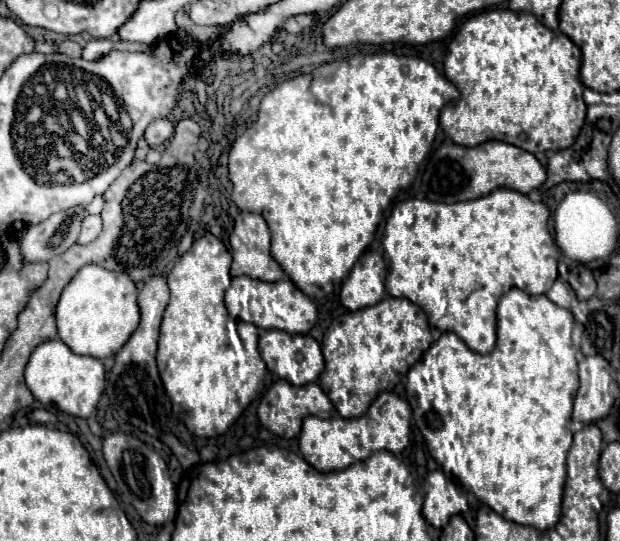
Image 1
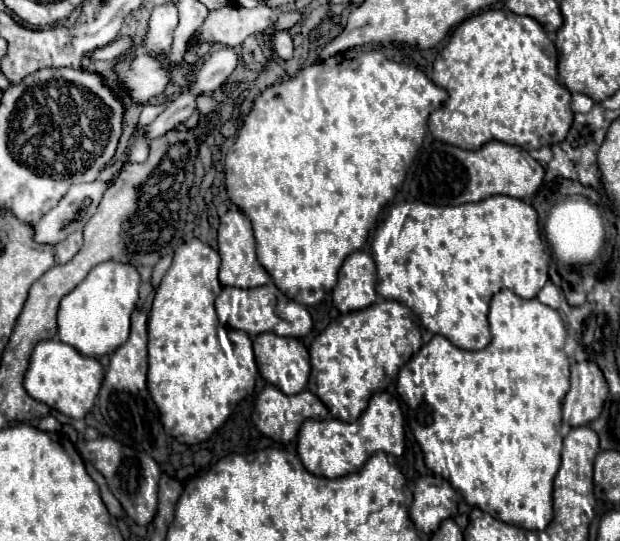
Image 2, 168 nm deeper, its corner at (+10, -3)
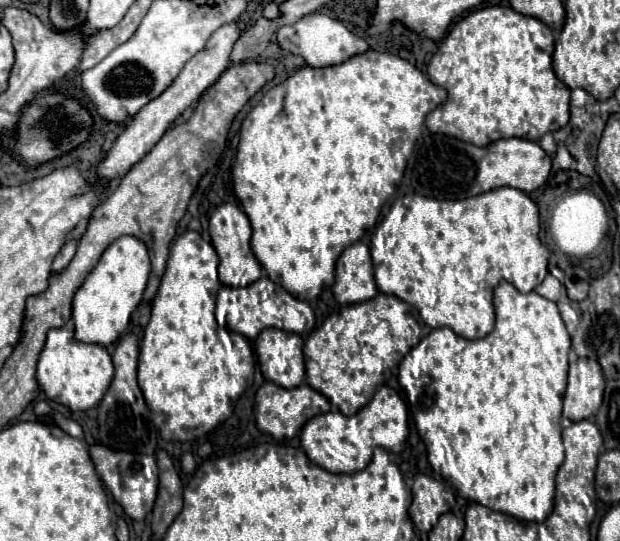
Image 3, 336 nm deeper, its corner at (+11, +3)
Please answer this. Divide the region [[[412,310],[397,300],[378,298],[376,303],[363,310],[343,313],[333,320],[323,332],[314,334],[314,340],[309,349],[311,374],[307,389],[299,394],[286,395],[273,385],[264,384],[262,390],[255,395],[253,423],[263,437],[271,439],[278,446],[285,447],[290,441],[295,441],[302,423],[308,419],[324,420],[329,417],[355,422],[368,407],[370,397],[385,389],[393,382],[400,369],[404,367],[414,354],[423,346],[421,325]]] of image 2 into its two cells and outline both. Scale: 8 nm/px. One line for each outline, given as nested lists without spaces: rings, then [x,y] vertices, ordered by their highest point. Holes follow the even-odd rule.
[[[378,298],[376,303],[370,305],[368,308],[363,310],[352,311],[350,313],[343,313],[339,318],[333,320],[323,332],[320,334],[314,334],[314,340],[311,342],[309,349],[310,363],[311,363],[311,374],[308,379],[307,389],[310,389],[310,392],[313,392],[318,396],[318,399],[325,404],[328,411],[331,413],[331,417],[337,418],[337,420],[343,420],[344,422],[355,422],[358,417],[365,411],[365,408],[368,407],[370,397],[374,393],[379,393],[379,391],[385,391],[385,389],[393,382],[395,382],[396,377],[400,369],[404,367],[414,354],[417,354],[420,350],[420,347],[423,346],[423,341],[421,338],[421,325],[418,322],[418,318],[413,314],[412,310],[401,304],[397,300],[388,300],[383,298]]]
[[[264,384],[262,390],[255,395],[253,423],[263,437],[271,439],[278,446],[285,447],[290,441],[295,441],[302,423],[308,419],[324,420],[331,417],[330,411],[318,396],[310,389],[304,389],[299,394],[286,395],[273,385]]]

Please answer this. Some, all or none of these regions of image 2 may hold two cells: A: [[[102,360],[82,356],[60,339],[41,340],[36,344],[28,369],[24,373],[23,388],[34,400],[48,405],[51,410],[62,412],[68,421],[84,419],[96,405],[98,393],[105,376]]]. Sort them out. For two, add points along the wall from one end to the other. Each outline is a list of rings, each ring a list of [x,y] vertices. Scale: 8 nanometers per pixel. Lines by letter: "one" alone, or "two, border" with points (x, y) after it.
A: one

